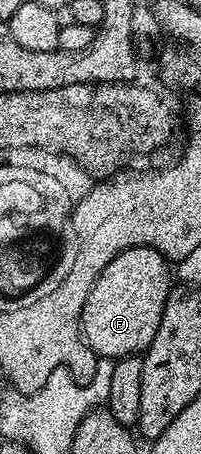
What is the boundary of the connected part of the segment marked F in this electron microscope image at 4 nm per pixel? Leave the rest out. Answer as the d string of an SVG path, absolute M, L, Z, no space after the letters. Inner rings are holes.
M134 246L119 253L105 266L89 288L89 296L85 300L85 308L79 321L88 351L92 350L99 358L114 360L139 356L146 352L149 344L153 344L153 336L157 336L157 324L161 324L161 312L165 312L165 304L172 291L166 265L168 266L166 258L155 249Z

